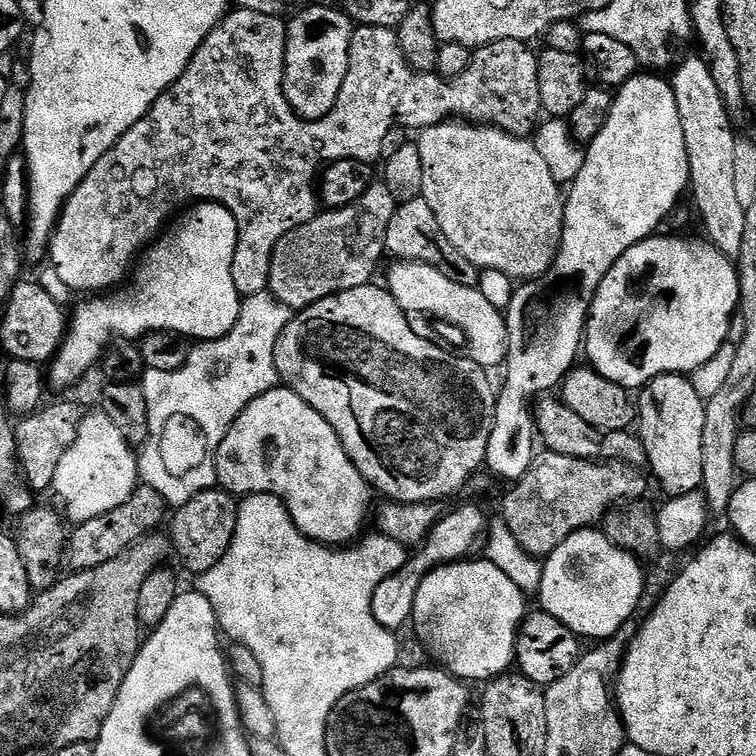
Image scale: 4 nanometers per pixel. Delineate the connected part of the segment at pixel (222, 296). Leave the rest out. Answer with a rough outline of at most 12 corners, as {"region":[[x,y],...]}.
{"region":[[197,203],[127,283],[89,299],[50,364],[78,383],[106,346],[236,325],[238,222]]}

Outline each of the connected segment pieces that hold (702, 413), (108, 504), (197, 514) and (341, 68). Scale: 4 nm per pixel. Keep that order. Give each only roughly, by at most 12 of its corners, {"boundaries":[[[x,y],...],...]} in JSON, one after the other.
{"boundaries":[[[668,372],[638,396],[638,435],[665,497],[702,488],[706,403]],[[85,415],[51,491],[73,525],[134,494],[138,456],[108,416]],[[209,490],[171,513],[175,559],[214,570],[238,530],[237,497]],[[339,7],[287,21],[284,96],[301,120],[326,118],[350,62]]]}

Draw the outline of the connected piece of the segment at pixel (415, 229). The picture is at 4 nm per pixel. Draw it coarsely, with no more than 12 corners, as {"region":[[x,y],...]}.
{"region":[[422,198],[397,207],[384,243],[400,262],[479,288],[475,268]]}

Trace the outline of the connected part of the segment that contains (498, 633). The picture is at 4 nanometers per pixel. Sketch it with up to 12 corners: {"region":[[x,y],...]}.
{"region":[[487,558],[425,576],[411,623],[487,682],[516,658],[525,593]]}

